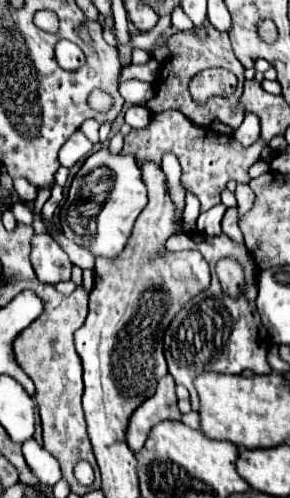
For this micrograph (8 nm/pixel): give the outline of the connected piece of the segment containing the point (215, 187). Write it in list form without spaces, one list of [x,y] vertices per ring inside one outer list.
[[[166,110],[153,115],[150,124],[140,130],[132,130],[124,138],[122,154],[130,154],[136,158],[136,162],[154,162],[162,164],[162,154],[172,152],[180,160],[182,166],[182,178],[180,184],[192,192],[200,204],[202,210],[210,210],[212,206],[220,204],[220,192],[226,188],[228,180],[236,182],[250,182],[248,168],[260,158],[260,152],[266,148],[266,142],[258,138],[252,146],[244,148],[238,140],[224,134],[214,134],[210,128],[196,128],[186,116],[177,110]]]

